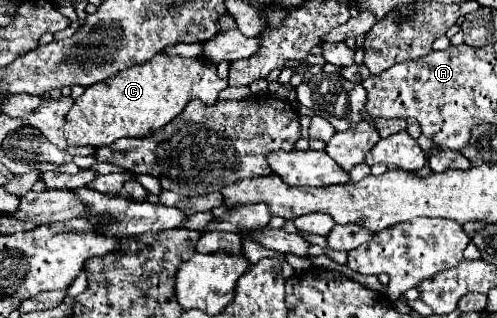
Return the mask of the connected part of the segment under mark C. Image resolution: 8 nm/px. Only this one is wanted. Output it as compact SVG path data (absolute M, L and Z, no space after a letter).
M155 54L149 62L121 70L115 76L85 88L67 114L65 138L73 146L105 146L123 136L143 138L169 124L189 100L199 98L205 104L215 104L217 94L227 88L229 62L209 64L203 58Z

